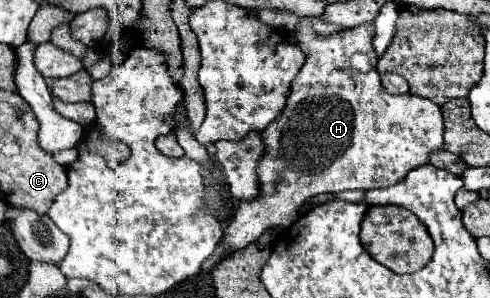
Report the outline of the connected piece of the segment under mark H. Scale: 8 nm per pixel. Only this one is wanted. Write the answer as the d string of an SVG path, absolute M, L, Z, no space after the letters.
M365 24L365 26L355 26L351 30L343 30L341 34L335 34L335 36L327 36L327 38L321 38L321 36L311 36L311 32L297 32L297 36L303 36L303 52L307 54L307 62L305 66L301 68L301 72L295 76L293 80L293 90L291 90L291 96L287 100L287 106L283 108L283 112L263 130L261 138L263 138L263 144L265 144L265 152L259 160L259 166L257 166L257 176L259 176L259 194L257 198L253 200L239 200L239 206L237 206L237 212L231 220L231 224L225 228L225 236L221 238L221 242L217 244L215 252L203 262L203 272L211 272L223 258L227 258L231 252L237 252L245 246L249 246L251 242L255 242L267 228L273 228L273 226L281 226L281 228L289 228L295 220L297 220L297 212L299 208L313 196L317 194L327 194L327 192L341 192L341 190L371 190L371 188L387 188L391 184L397 184L399 180L403 180L403 176L413 170L413 168L419 168L423 164L429 162L429 152L433 150L441 150L443 148L443 118L441 118L441 108L427 100L427 98L419 98L415 94L403 94L403 96L391 96L383 90L381 86L381 80L379 80L379 74L377 74L377 56L375 56L375 50L373 50L373 44L371 44L371 38L373 38L373 24Z

